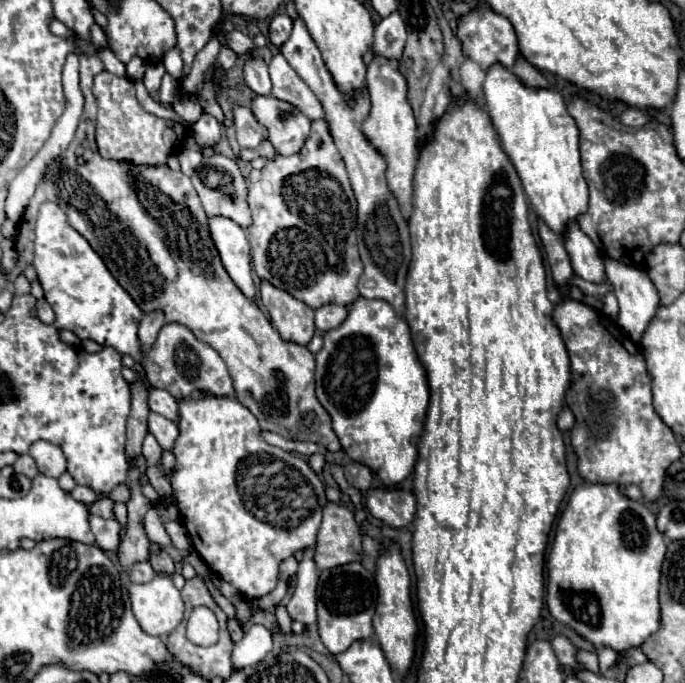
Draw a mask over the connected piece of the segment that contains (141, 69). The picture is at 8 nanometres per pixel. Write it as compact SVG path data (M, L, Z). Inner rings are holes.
M133 57L129 63L127 63L127 73L129 77L133 79L141 79L143 73L145 73L145 61L141 57Z

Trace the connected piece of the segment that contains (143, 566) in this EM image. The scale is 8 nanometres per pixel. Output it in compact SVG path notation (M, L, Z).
M143 561L143 563L137 563L137 565L133 567L133 571L129 573L129 581L131 581L131 583L149 583L155 575L157 575L157 573L153 571L153 567L151 567L147 561Z

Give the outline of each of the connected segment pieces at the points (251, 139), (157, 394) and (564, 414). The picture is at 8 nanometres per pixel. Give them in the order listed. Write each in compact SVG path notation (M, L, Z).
M235 107L233 117L235 117L239 145L243 149L257 149L263 143L263 127L255 119L253 111L247 107Z
M157 387L149 389L149 409L155 413L161 413L171 421L179 419L179 405L173 399L173 395L167 393L165 389L157 389Z
M563 405L561 413L559 413L559 419L557 419L557 425L559 425L559 429L561 429L561 431L565 431L565 429L571 429L571 427L573 427L573 421L575 421L575 417L573 417L571 409L569 409L567 405Z

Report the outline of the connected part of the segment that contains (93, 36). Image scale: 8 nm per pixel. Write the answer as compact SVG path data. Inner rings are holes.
M94 23L91 27L90 39L96 47L105 49L109 48L104 31L96 23Z

